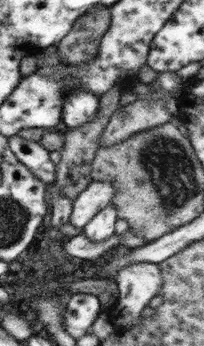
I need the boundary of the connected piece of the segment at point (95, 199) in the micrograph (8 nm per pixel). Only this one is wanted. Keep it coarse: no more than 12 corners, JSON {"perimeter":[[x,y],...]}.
{"perimeter":[[91,181],[73,200],[69,222],[83,229],[111,204],[112,181]]}

